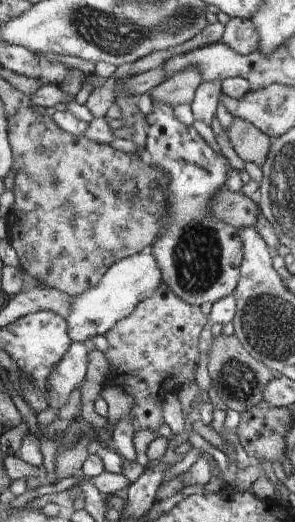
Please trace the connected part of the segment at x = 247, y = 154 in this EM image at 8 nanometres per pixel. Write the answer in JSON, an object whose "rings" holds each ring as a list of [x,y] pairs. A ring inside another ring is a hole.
{"rings":[[[234,118],[227,135],[237,155],[244,162],[254,162],[260,167],[265,163],[271,152],[272,138],[258,129],[252,122],[242,118]]]}

